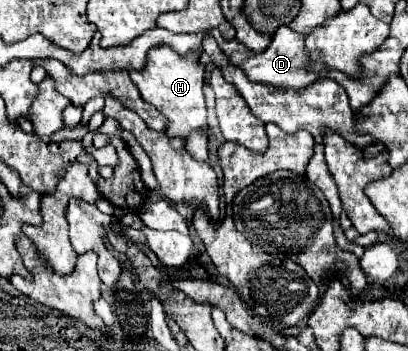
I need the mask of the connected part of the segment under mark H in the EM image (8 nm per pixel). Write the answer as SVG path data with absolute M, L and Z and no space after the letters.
M155 47L147 55L147 65L143 71L131 71L131 81L139 87L141 97L157 107L167 119L167 137L187 139L195 131L209 131L207 127L207 103L203 95L205 83L205 67L199 63L197 53L189 53L187 57L179 57L171 47Z

